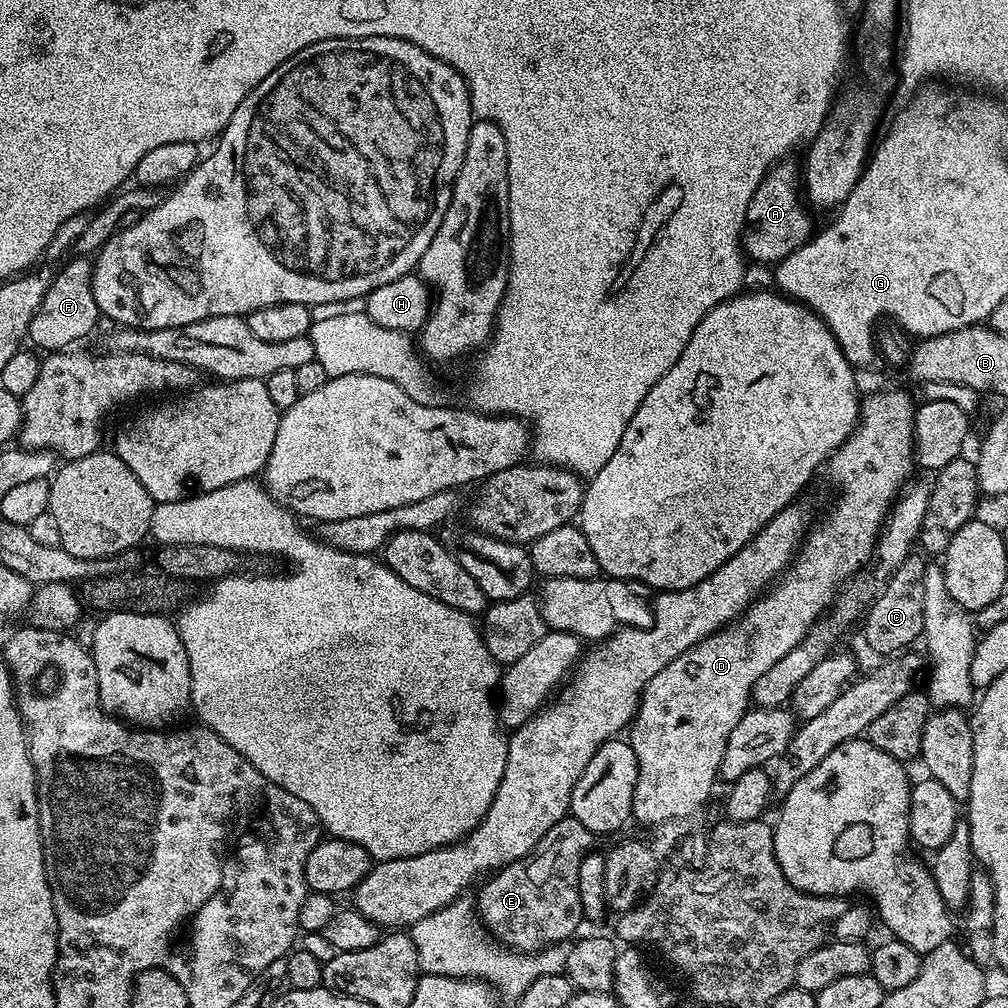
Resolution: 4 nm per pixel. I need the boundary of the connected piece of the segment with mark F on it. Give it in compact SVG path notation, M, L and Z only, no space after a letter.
M72 258L64 266L60 273L57 271L53 275L50 286L42 298L42 306L38 306L28 327L27 339L33 340L38 347L45 348L43 351L48 354L79 345L76 343L83 336L90 335L95 330L96 323L101 323L102 320L98 302L94 302L92 289L93 261L88 258Z

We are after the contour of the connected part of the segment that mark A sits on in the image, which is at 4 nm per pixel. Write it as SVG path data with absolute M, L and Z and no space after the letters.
M792 162L776 164L764 175L758 190L754 190L754 198L750 198L750 206L744 215L742 251L745 257L752 259L753 256L760 264L779 264L796 248L801 248L814 234L813 213L802 199L802 184L798 179L797 165L795 168L788 163Z

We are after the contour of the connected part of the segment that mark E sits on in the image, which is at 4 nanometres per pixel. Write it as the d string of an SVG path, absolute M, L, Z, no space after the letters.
M571 814L550 826L550 830L542 834L542 842L538 842L538 846L530 850L530 854L510 862L506 867L487 877L480 897L475 897L474 900L480 923L501 944L518 952L539 952L563 945L565 943L563 940L571 941L581 931L580 920L585 919L582 898L578 894L578 870L582 866L582 860L593 851L592 840L594 834L586 830L586 826L582 826L582 822L575 820Z

